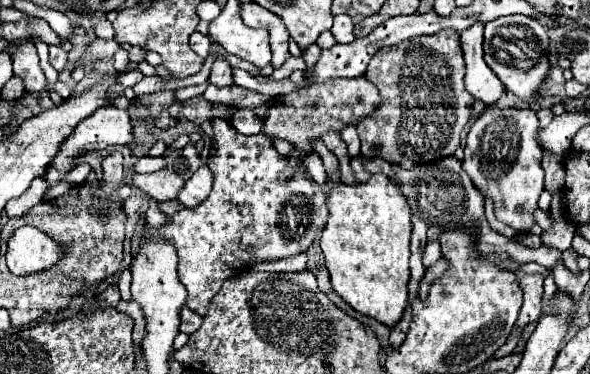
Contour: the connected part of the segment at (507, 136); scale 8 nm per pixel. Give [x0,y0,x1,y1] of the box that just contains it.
[462,108,544,232]

